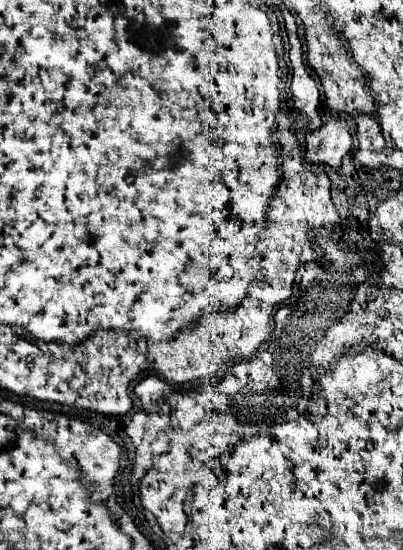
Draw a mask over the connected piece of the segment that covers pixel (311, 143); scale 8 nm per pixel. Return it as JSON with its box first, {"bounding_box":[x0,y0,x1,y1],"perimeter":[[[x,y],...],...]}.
{"bounding_box":[304,119,352,171],"perimeter":[[[330,119],[318,131],[306,135],[304,159],[312,165],[328,165],[334,171],[340,169],[342,157],[352,147],[352,135],[348,133],[348,123],[342,119]]]}

